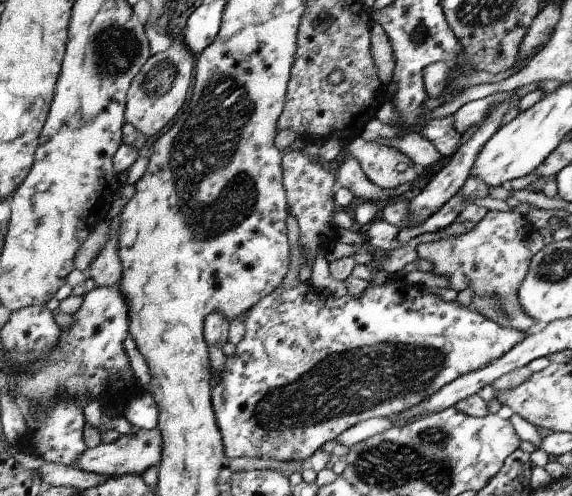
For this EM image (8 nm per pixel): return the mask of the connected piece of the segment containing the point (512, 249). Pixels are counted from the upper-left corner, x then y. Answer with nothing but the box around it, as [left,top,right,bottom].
[416,210,536,332]

